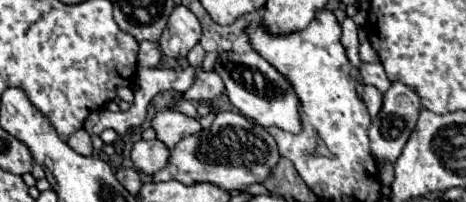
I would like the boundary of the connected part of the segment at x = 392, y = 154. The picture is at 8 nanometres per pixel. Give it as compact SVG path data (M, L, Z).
M394 81L390 85L390 89L384 93L384 105L382 105L382 111L378 113L378 117L372 121L370 125L370 143L372 143L372 153L376 159L380 159L384 165L382 165L382 175L380 175L380 181L384 185L390 185L392 179L394 179L394 171L392 171L392 163L398 159L400 151L404 149L410 133L414 131L416 123L418 123L418 115L422 111L422 103L420 103L420 97L418 93L400 83L400 81Z

